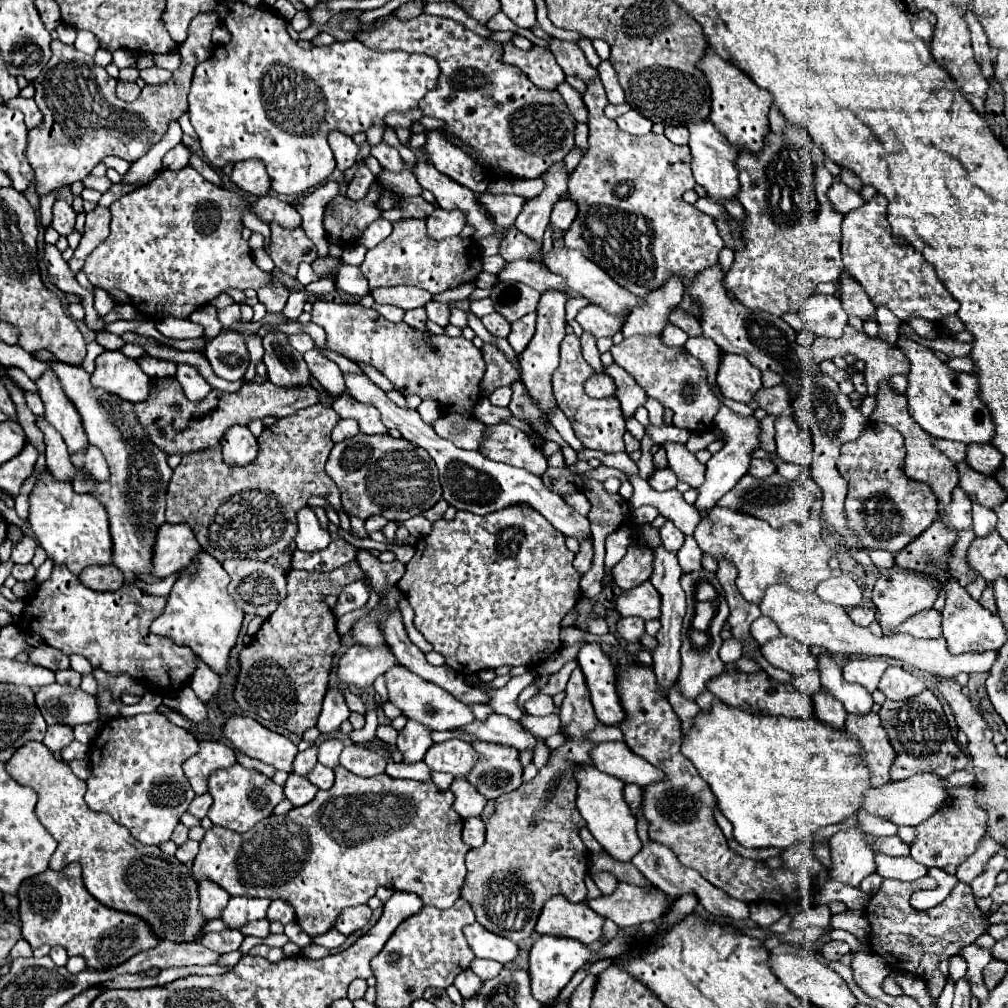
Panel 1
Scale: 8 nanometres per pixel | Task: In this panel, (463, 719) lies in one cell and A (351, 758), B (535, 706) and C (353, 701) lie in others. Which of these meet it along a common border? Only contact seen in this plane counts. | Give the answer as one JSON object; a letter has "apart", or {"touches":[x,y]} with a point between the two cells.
{"A":"apart","B":"apart","C":"apart"}

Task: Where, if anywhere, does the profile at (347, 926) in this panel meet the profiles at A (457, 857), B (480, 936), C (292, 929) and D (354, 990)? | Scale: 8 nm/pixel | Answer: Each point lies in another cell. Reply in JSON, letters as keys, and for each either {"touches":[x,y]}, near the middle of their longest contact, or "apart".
{"A":{"touches":[346,909]},"B":"apart","C":"apart","D":"apart"}

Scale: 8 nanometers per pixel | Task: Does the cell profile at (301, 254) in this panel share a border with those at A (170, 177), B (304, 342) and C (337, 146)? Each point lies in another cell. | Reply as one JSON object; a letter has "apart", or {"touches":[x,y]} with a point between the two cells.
{"A":{"touches":[283,226]},"B":"apart","C":"apart"}

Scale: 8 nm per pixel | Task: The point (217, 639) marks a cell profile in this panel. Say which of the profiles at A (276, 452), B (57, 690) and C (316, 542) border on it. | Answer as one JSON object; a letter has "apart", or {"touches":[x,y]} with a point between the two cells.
{"A":{"touches":[212,555]},"B":"apart","C":"apart"}

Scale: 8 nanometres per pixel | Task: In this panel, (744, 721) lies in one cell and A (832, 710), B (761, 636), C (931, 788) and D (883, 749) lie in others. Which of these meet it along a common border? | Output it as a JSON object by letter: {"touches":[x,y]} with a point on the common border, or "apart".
{"A":{"touches":[827,723]},"B":"apart","C":{"touches":[863,797]},"D":{"touches":[860,745]}}

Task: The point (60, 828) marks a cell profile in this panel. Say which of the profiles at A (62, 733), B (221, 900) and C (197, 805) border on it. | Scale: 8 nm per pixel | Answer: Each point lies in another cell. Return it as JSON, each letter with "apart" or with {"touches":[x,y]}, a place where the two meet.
{"A":{"touches":[47,747]},"B":{"touches":[199,903]},"C":"apart"}

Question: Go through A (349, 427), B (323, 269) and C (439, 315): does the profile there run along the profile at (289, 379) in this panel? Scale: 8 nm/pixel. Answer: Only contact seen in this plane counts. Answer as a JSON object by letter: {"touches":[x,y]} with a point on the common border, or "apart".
{"A":"apart","B":"apart","C":"apart"}

